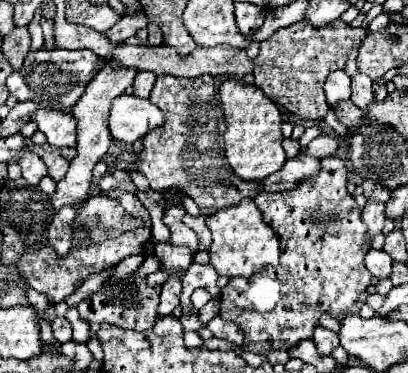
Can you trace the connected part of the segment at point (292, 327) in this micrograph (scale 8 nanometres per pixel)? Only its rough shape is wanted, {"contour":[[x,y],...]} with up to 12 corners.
{"contour":[[347,167],[255,205],[281,263],[229,279],[243,351],[289,351],[371,285]]}

